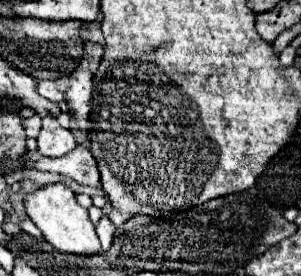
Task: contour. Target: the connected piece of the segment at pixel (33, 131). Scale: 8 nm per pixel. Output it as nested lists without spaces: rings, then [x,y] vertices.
[[[32,116],[32,118],[26,118],[26,120],[24,120],[24,130],[26,130],[26,136],[28,136],[28,138],[36,138],[36,136],[38,136],[38,132],[40,132],[40,122],[42,122],[40,116]]]

